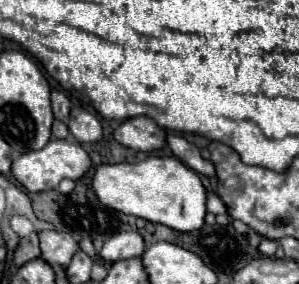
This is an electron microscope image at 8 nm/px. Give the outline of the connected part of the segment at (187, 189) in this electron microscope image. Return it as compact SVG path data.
M148 156L136 164L100 164L92 178L98 200L118 212L164 224L174 230L200 230L206 216L206 188L200 176L174 156Z

